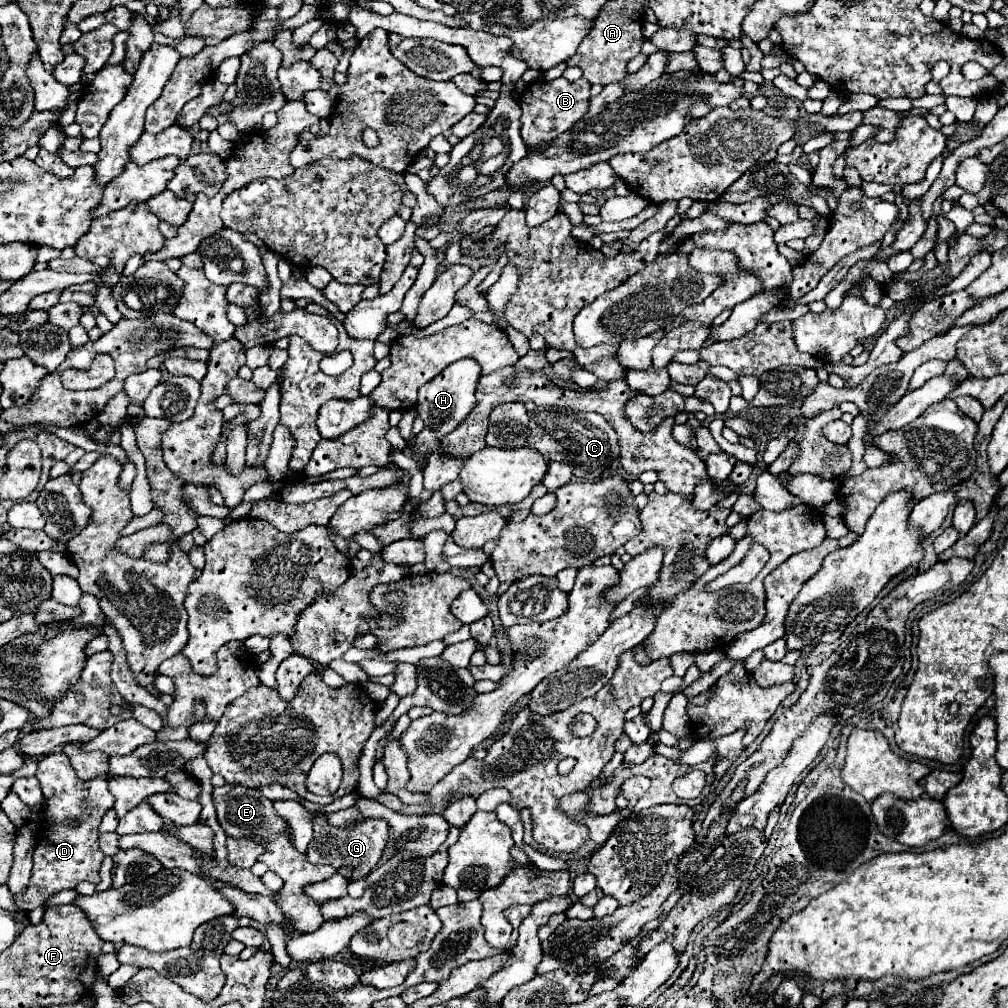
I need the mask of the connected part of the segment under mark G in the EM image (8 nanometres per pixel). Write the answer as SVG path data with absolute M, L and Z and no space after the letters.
M316 813L314 819L314 839L308 845L306 857L310 863L326 863L336 867L340 875L344 875L348 881L366 877L382 857L382 849L388 841L388 823L386 819L364 819L360 823L352 823L346 829L334 827L328 823L326 813Z

